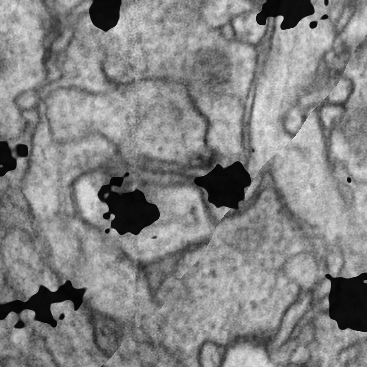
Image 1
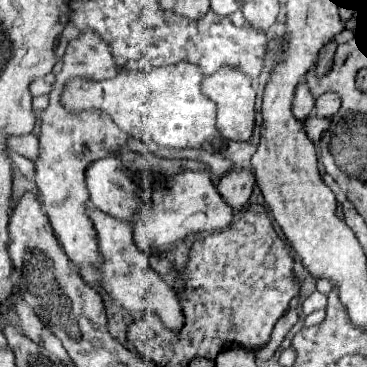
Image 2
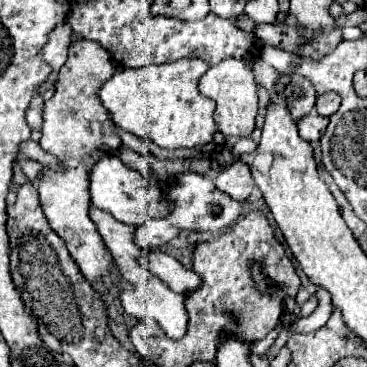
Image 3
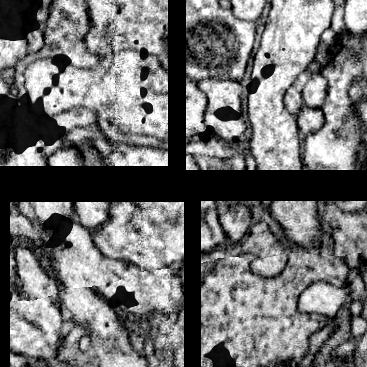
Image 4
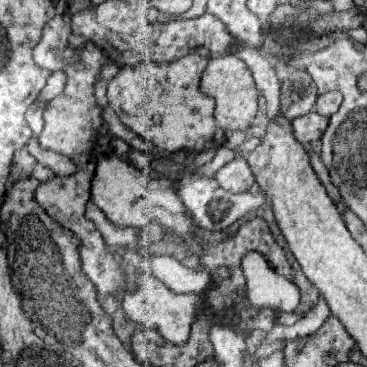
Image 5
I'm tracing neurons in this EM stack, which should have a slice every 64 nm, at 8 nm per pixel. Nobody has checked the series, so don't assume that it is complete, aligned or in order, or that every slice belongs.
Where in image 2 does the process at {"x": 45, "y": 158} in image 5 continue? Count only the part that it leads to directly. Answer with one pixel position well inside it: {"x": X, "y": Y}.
{"x": 28, "y": 146}

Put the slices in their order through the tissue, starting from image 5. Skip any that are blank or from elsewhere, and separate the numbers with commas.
5, 3, 2, 1, 4

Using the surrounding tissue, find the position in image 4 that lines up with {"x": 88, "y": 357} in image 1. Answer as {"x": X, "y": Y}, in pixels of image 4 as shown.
{"x": 123, "y": 359}

